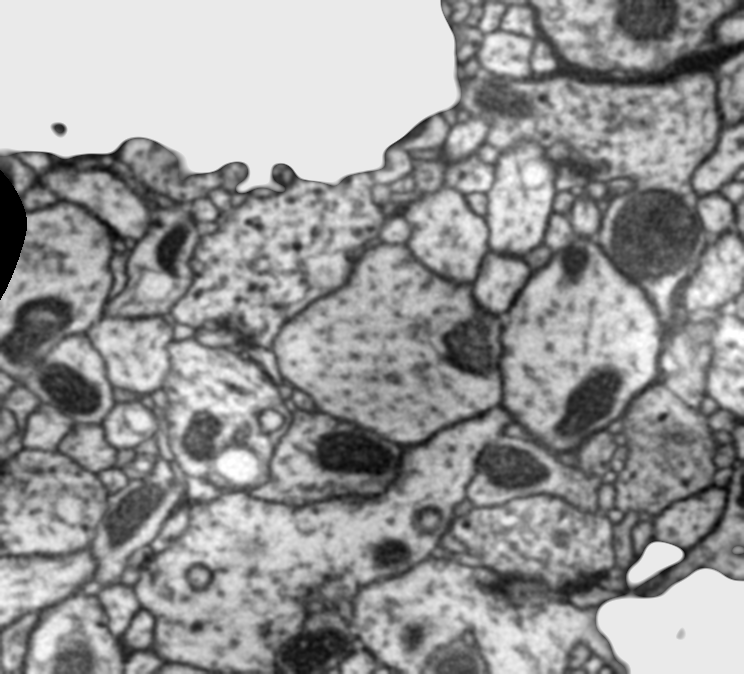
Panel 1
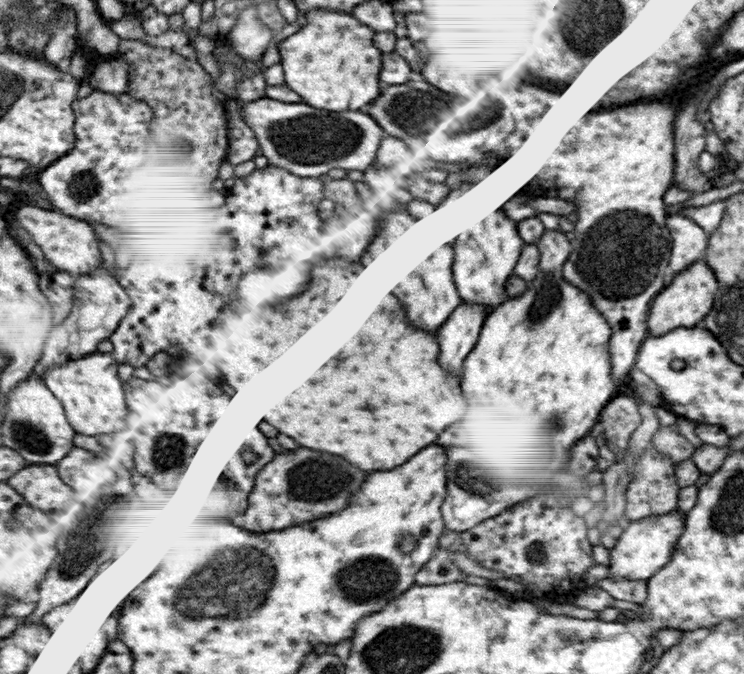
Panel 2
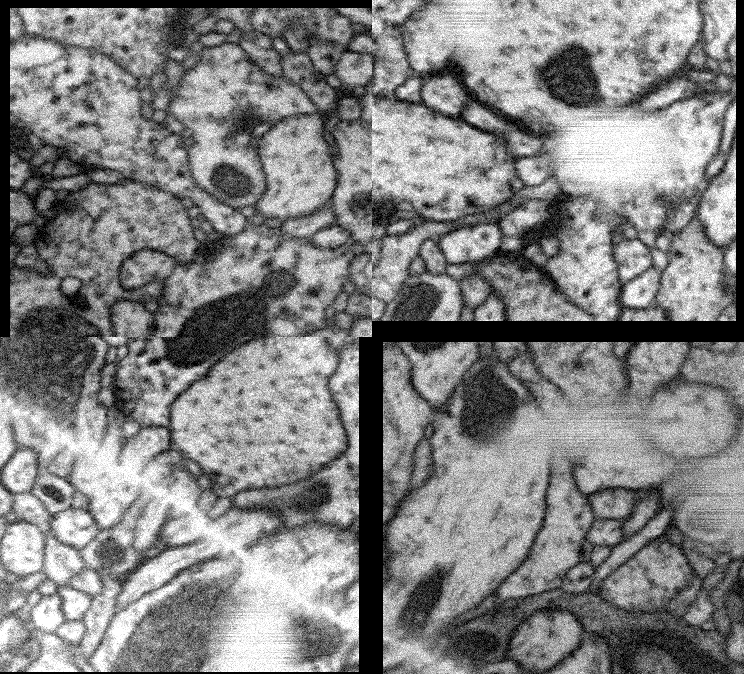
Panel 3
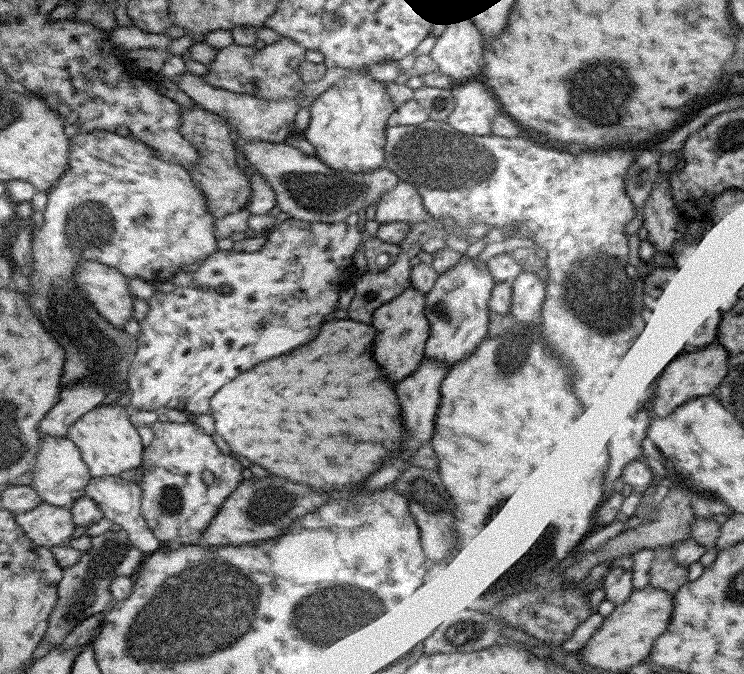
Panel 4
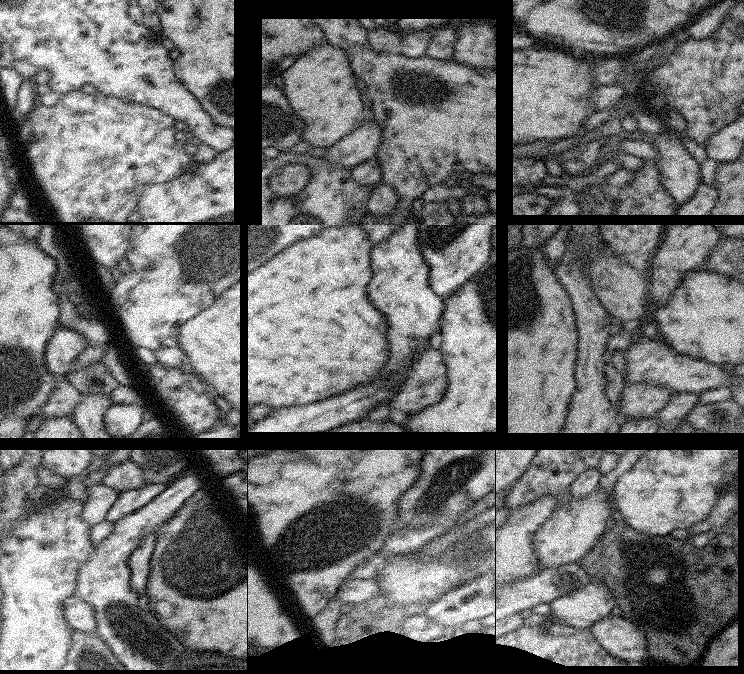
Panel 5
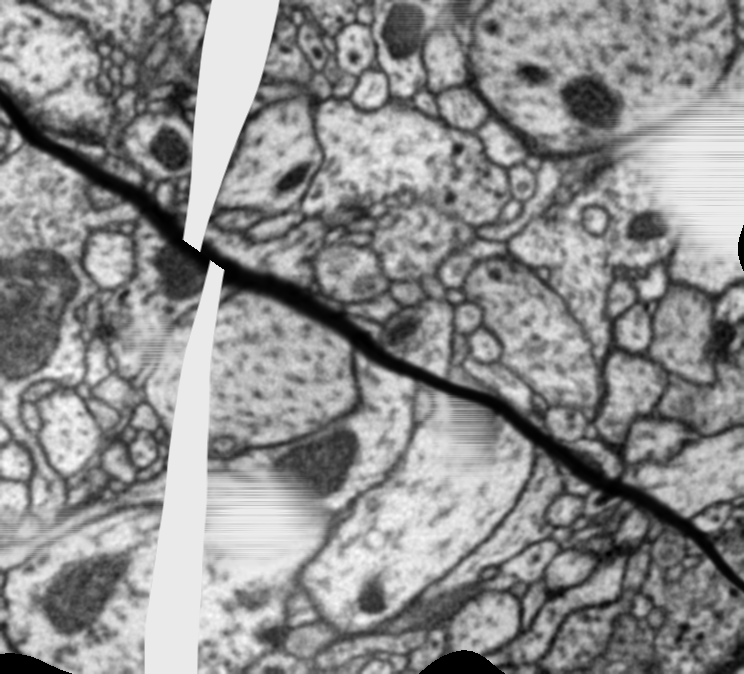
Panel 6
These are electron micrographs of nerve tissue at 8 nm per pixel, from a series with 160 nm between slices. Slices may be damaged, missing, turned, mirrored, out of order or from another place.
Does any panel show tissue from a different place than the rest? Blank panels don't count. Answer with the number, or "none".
none

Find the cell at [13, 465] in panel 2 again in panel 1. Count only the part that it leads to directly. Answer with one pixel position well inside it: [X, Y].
[47, 427]

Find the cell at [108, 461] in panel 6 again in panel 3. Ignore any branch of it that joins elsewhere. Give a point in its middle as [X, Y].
[176, 534]

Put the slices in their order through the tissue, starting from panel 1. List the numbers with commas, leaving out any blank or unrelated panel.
1, 2, 4, 5, 3, 6

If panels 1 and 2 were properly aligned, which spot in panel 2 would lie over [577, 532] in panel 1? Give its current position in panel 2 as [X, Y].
[552, 550]

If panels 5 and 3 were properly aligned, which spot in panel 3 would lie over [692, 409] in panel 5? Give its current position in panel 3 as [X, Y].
[667, 505]

